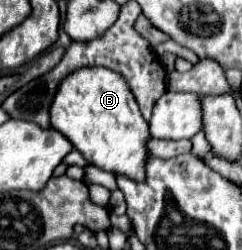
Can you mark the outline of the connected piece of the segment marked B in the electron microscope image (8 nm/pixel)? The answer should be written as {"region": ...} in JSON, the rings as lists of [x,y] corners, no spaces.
{"region":[[[81,68],[67,76],[51,104],[51,124],[83,154],[83,158],[105,172],[123,174],[143,182],[145,162],[151,156],[147,142],[151,140],[149,124],[141,116],[139,106],[127,82],[107,68]]]}

